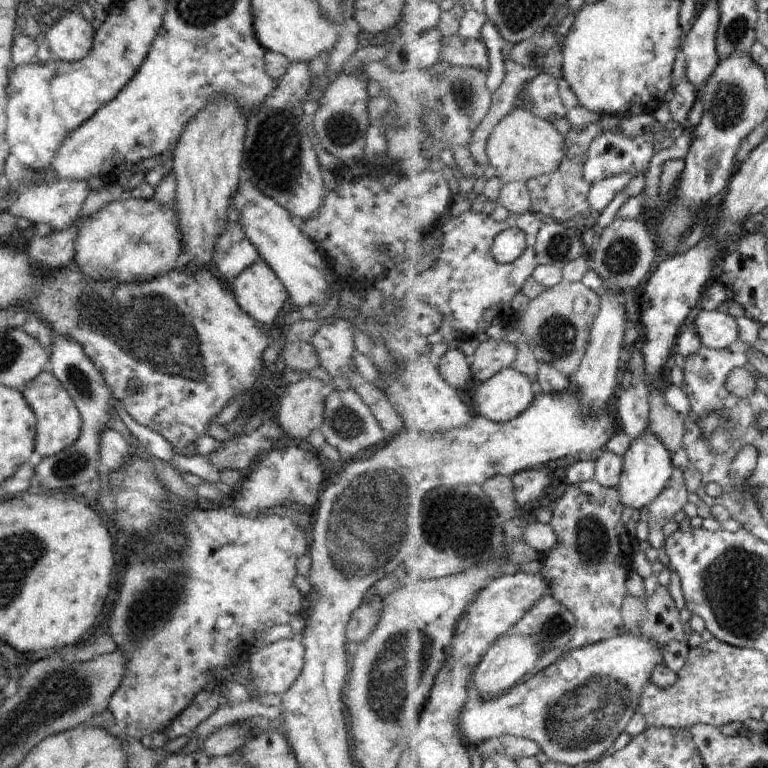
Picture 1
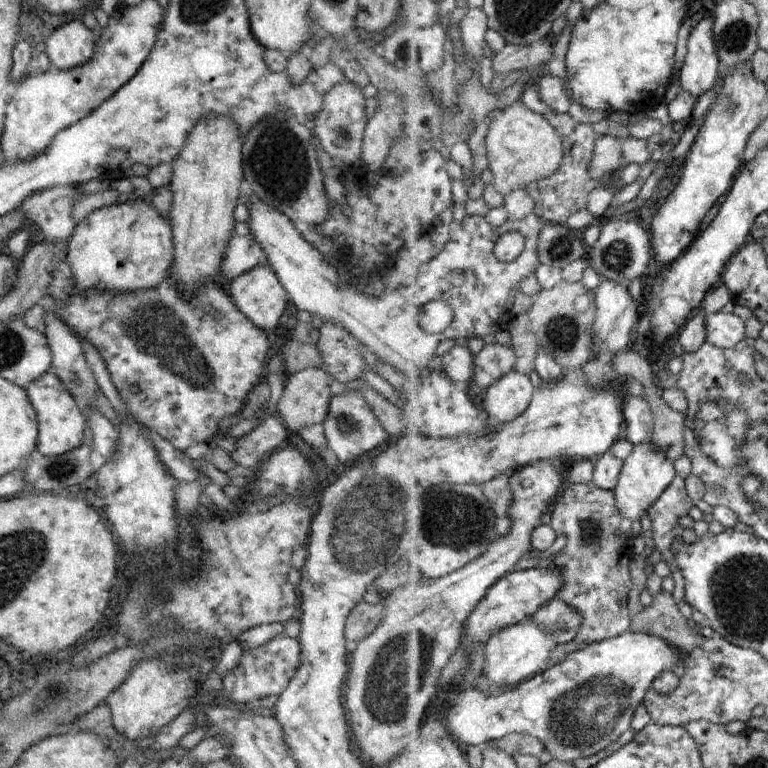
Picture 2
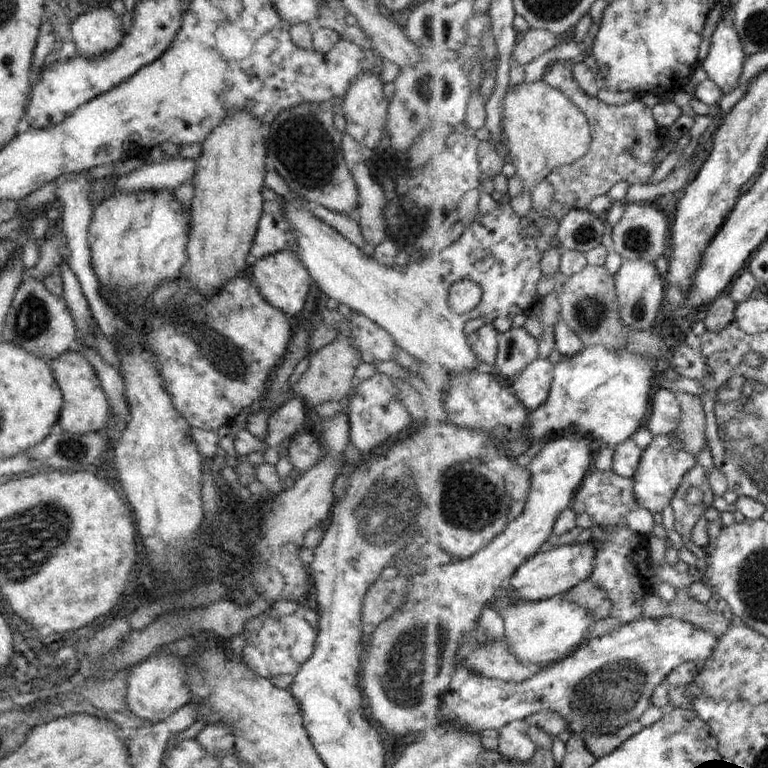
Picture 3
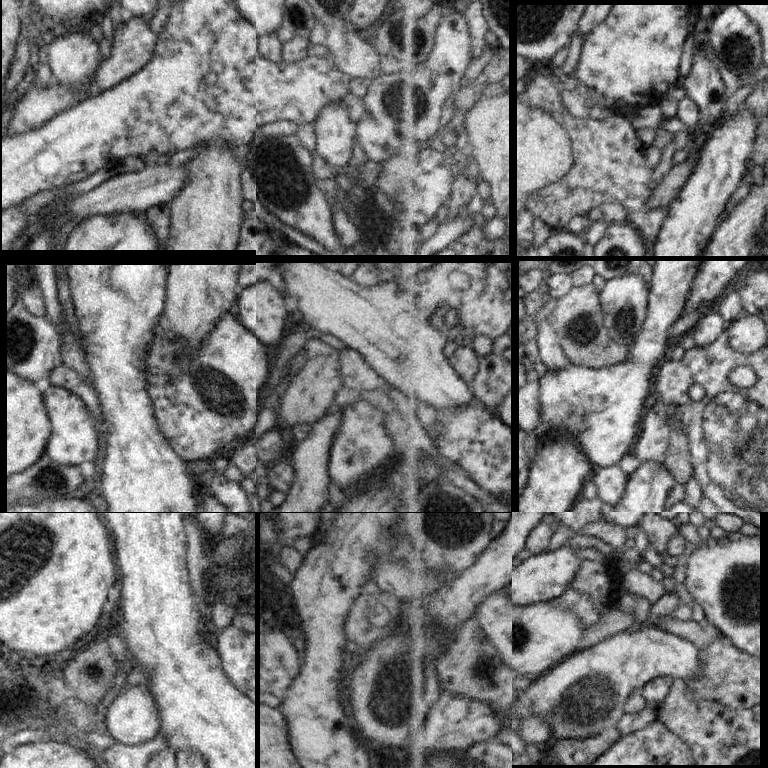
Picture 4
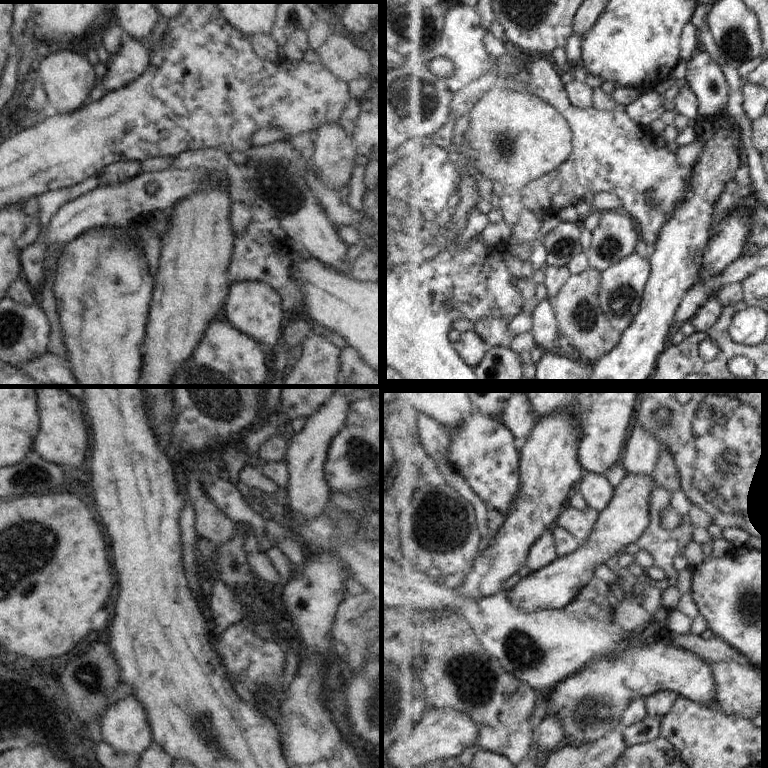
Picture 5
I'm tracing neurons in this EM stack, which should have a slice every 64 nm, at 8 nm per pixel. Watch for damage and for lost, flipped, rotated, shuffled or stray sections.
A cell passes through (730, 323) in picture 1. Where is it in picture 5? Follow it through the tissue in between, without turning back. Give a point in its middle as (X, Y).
(753, 325)

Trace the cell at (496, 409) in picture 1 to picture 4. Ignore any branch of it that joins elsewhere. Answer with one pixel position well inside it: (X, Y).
(526, 407)

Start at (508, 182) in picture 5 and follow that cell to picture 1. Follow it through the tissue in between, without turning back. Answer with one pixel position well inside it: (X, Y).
(523, 147)

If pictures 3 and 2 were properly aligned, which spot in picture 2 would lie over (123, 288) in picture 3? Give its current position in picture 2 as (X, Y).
(101, 310)

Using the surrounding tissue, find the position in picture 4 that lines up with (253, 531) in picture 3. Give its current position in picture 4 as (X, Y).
(233, 551)

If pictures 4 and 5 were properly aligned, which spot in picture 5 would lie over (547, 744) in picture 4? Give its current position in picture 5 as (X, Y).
(548, 757)

